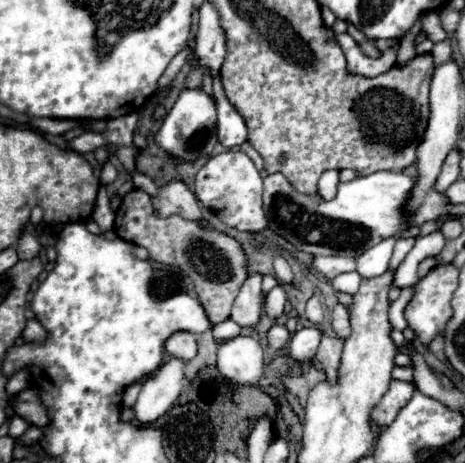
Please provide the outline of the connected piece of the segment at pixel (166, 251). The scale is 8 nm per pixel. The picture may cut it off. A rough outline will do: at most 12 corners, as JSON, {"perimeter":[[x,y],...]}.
{"perimeter":[[132,189],[114,231],[192,279],[212,325],[248,277],[236,237],[156,217]]}

